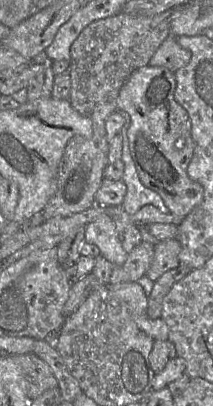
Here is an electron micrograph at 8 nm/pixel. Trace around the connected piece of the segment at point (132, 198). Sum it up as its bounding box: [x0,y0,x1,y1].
[121,114,171,215]

